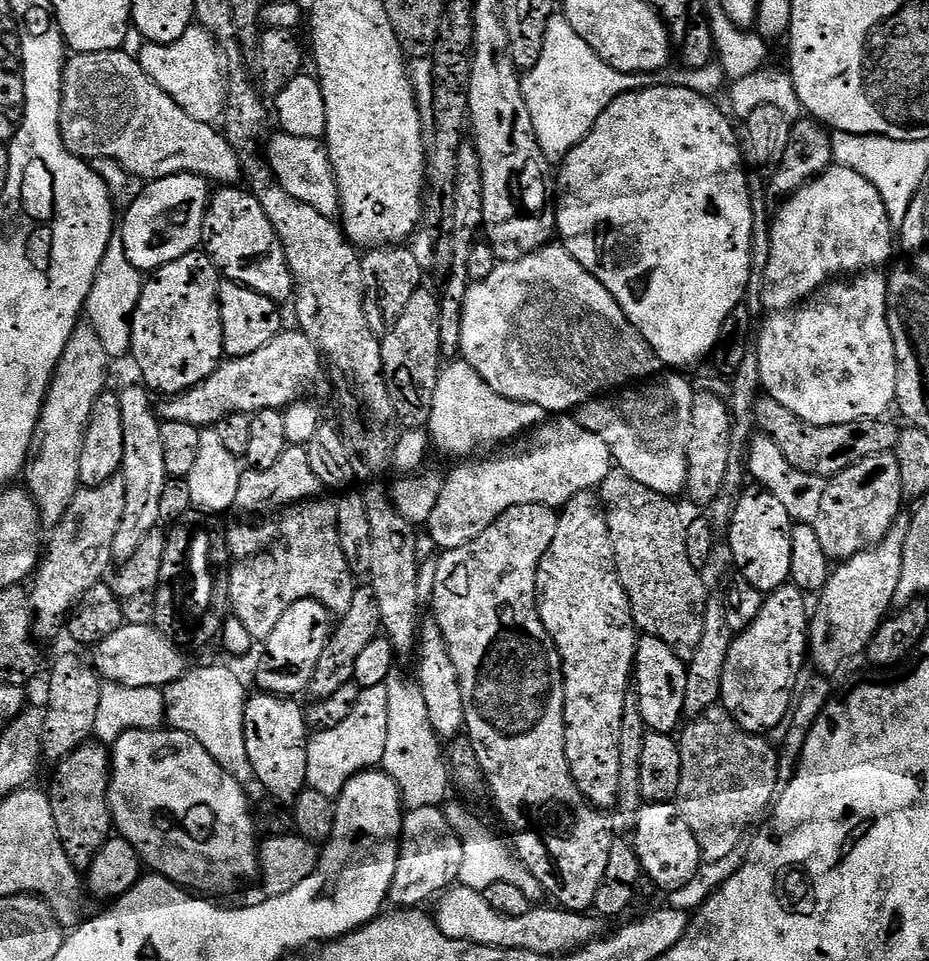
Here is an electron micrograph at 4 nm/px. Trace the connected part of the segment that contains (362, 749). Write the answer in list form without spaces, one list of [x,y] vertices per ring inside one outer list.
[[[380,685],[378,687],[368,687],[363,688],[358,692],[359,696],[356,700],[356,706],[336,725],[320,731],[318,734],[313,733],[309,737],[308,746],[307,746],[307,785],[312,787],[320,794],[326,795],[326,797],[330,797],[335,799],[339,797],[340,792],[343,790],[345,786],[345,782],[349,780],[352,775],[355,775],[359,771],[365,771],[378,765],[381,765],[383,756],[384,756],[384,748],[386,748],[386,734],[388,732],[388,694],[384,685]]]

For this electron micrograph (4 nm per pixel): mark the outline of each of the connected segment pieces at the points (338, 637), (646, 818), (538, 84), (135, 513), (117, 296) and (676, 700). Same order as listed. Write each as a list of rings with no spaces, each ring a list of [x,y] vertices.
[[[375,587],[360,588],[353,594],[344,617],[341,620],[339,617],[338,623],[333,627],[332,637],[322,650],[322,658],[318,658],[318,666],[314,666],[314,674],[306,689],[307,695],[312,695],[316,700],[328,700],[335,692],[342,691],[348,683],[353,683],[358,654],[362,654],[362,650],[366,650],[366,646],[381,635],[380,608],[382,602],[376,597]]]
[[[645,803],[634,813],[636,833],[630,836],[630,843],[636,849],[636,857],[640,860],[643,875],[648,876],[660,888],[668,892],[676,892],[684,888],[696,876],[702,865],[700,847],[686,822],[680,816],[675,803]]]
[[[554,14],[546,26],[538,62],[523,73],[520,89],[526,110],[530,110],[530,122],[534,122],[534,134],[542,154],[550,162],[560,162],[582,138],[586,138],[602,110],[606,110],[614,98],[640,88],[655,88],[657,83],[657,77],[651,72],[637,74],[611,68],[563,15]]]
[[[137,384],[119,389],[118,392],[122,410],[122,430],[124,431],[122,475],[124,485],[128,488],[126,506],[120,519],[120,529],[116,532],[116,538],[112,542],[112,555],[120,562],[128,560],[130,554],[138,546],[138,542],[142,542],[144,535],[161,523],[160,499],[166,479],[162,438],[160,437],[161,421],[154,411],[154,404],[152,408],[151,398],[153,399],[153,397],[150,395],[149,389]]]
[[[119,234],[113,235],[108,243],[108,249],[104,252],[100,265],[96,270],[96,277],[92,283],[92,289],[88,295],[86,305],[86,320],[92,325],[92,329],[98,334],[102,346],[109,358],[124,356],[132,348],[133,321],[128,319],[137,311],[142,295],[140,288],[141,269],[136,268],[130,262],[130,258],[124,249],[124,240]]]
[[[641,635],[636,641],[634,695],[645,725],[654,732],[675,733],[682,724],[680,716],[685,715],[684,699],[688,669],[685,661],[680,661],[676,656],[679,656],[677,649],[666,646],[666,642],[653,636]]]

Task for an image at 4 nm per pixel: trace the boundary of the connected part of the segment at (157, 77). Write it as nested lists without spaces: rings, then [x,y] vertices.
[[[193,26],[188,28],[186,34],[182,34],[182,38],[178,38],[173,44],[154,44],[148,42],[143,46],[145,48],[141,50],[140,56],[138,52],[138,64],[139,67],[146,70],[149,78],[151,78],[166,95],[174,98],[174,102],[178,102],[178,106],[182,106],[182,110],[186,110],[186,114],[190,114],[190,118],[194,118],[198,122],[215,125],[217,123],[216,119],[223,114],[224,108],[226,112],[226,100],[224,104],[224,84],[220,81],[222,58],[218,53],[218,48],[214,43],[213,37],[208,35],[208,31],[206,31],[205,28]]]

